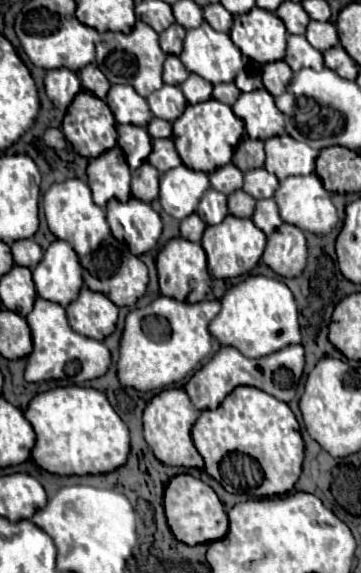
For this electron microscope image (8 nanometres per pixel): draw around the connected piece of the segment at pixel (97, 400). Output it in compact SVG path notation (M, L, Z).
M66 386L42 392L30 400L24 416L36 432L32 460L46 472L60 476L104 474L120 468L128 458L128 426L100 390Z

